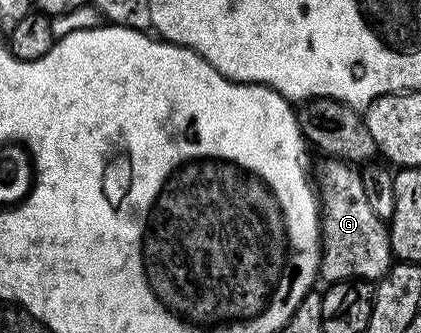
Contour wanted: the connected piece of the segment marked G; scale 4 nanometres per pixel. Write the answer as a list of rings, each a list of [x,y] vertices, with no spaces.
[[[330,156],[322,159],[317,178],[317,197],[321,207],[321,257],[319,278],[324,283],[352,280],[378,280],[393,265],[393,238],[387,235],[389,226],[373,212],[365,197],[362,176],[350,162],[340,162]]]

